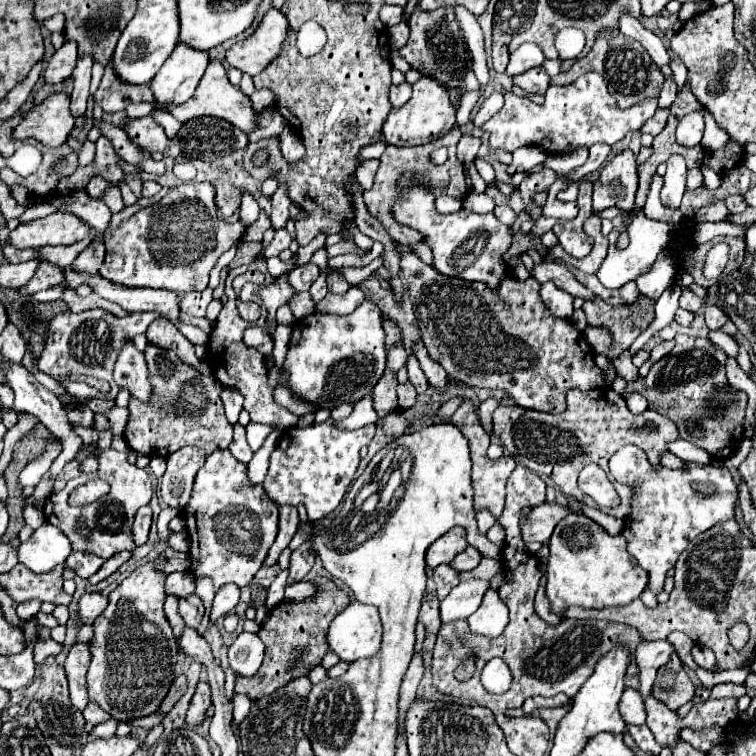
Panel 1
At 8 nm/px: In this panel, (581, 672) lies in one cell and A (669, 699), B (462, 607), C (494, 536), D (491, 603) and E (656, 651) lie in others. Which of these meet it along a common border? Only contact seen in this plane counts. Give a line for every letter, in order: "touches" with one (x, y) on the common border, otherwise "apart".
A: apart
B: touches (454, 620)
C: touches (504, 532)
D: touches (501, 630)
E: touches (636, 646)

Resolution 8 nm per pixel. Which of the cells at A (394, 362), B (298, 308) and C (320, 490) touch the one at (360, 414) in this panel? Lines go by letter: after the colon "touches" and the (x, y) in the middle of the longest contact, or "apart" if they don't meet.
A: apart
B: apart
C: touches (352, 429)

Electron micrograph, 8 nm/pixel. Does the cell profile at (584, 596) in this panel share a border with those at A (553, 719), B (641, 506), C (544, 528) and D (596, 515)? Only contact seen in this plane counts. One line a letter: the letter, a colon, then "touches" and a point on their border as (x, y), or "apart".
A: apart
B: touches (636, 559)
C: touches (556, 525)
D: touches (600, 526)

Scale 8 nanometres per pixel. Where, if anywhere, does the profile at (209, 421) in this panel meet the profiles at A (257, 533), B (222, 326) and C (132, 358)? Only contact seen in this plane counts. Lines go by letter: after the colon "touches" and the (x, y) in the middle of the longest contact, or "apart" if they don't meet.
A: touches (216, 450)
B: touches (217, 382)
C: touches (147, 376)

